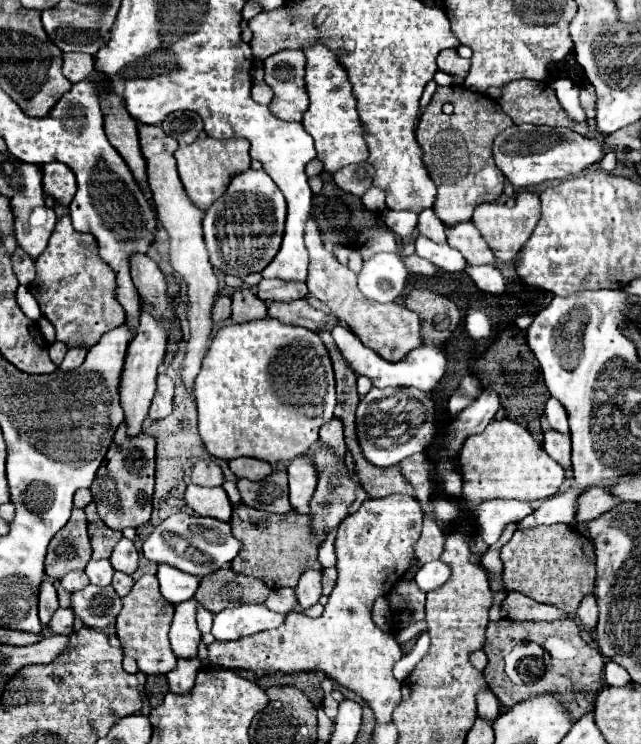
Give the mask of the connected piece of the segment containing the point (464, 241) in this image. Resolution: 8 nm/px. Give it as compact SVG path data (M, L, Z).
M472 222L466 224L456 224L446 230L448 244L456 248L468 264L498 264L496 256L484 242L482 234L476 230Z

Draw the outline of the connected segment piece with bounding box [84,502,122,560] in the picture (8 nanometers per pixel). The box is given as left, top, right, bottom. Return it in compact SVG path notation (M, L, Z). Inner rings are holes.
M88 504L84 508L86 518L88 518L88 536L90 536L90 544L92 544L92 558L100 560L100 558L110 558L112 548L116 546L116 542L122 538L122 532L110 530L100 516L96 514L96 504Z

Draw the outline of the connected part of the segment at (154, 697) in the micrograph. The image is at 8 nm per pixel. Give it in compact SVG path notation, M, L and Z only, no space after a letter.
M148 676L144 688L146 688L146 694L148 694L150 706L156 708L164 702L164 696L168 692L168 680L166 680L166 676Z

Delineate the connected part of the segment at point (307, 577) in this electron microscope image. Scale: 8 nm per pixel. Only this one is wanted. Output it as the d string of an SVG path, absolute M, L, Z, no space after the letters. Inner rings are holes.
M306 570L300 576L300 582L296 586L296 596L298 596L298 604L302 610L318 604L318 598L322 596L320 578L322 578L322 574L318 570Z

